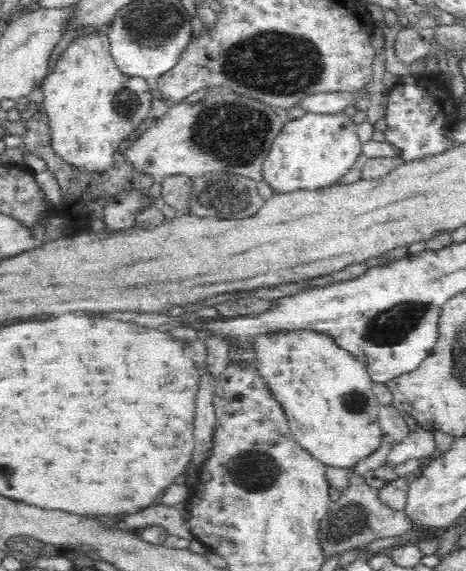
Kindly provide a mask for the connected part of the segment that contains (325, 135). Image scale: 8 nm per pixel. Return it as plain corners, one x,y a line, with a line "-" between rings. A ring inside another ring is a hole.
306,112
304,116
286,122
274,139
271,151
263,162
263,179
278,194
320,191
344,180
343,176
350,172
350,168
362,154
362,146
357,124
344,113

